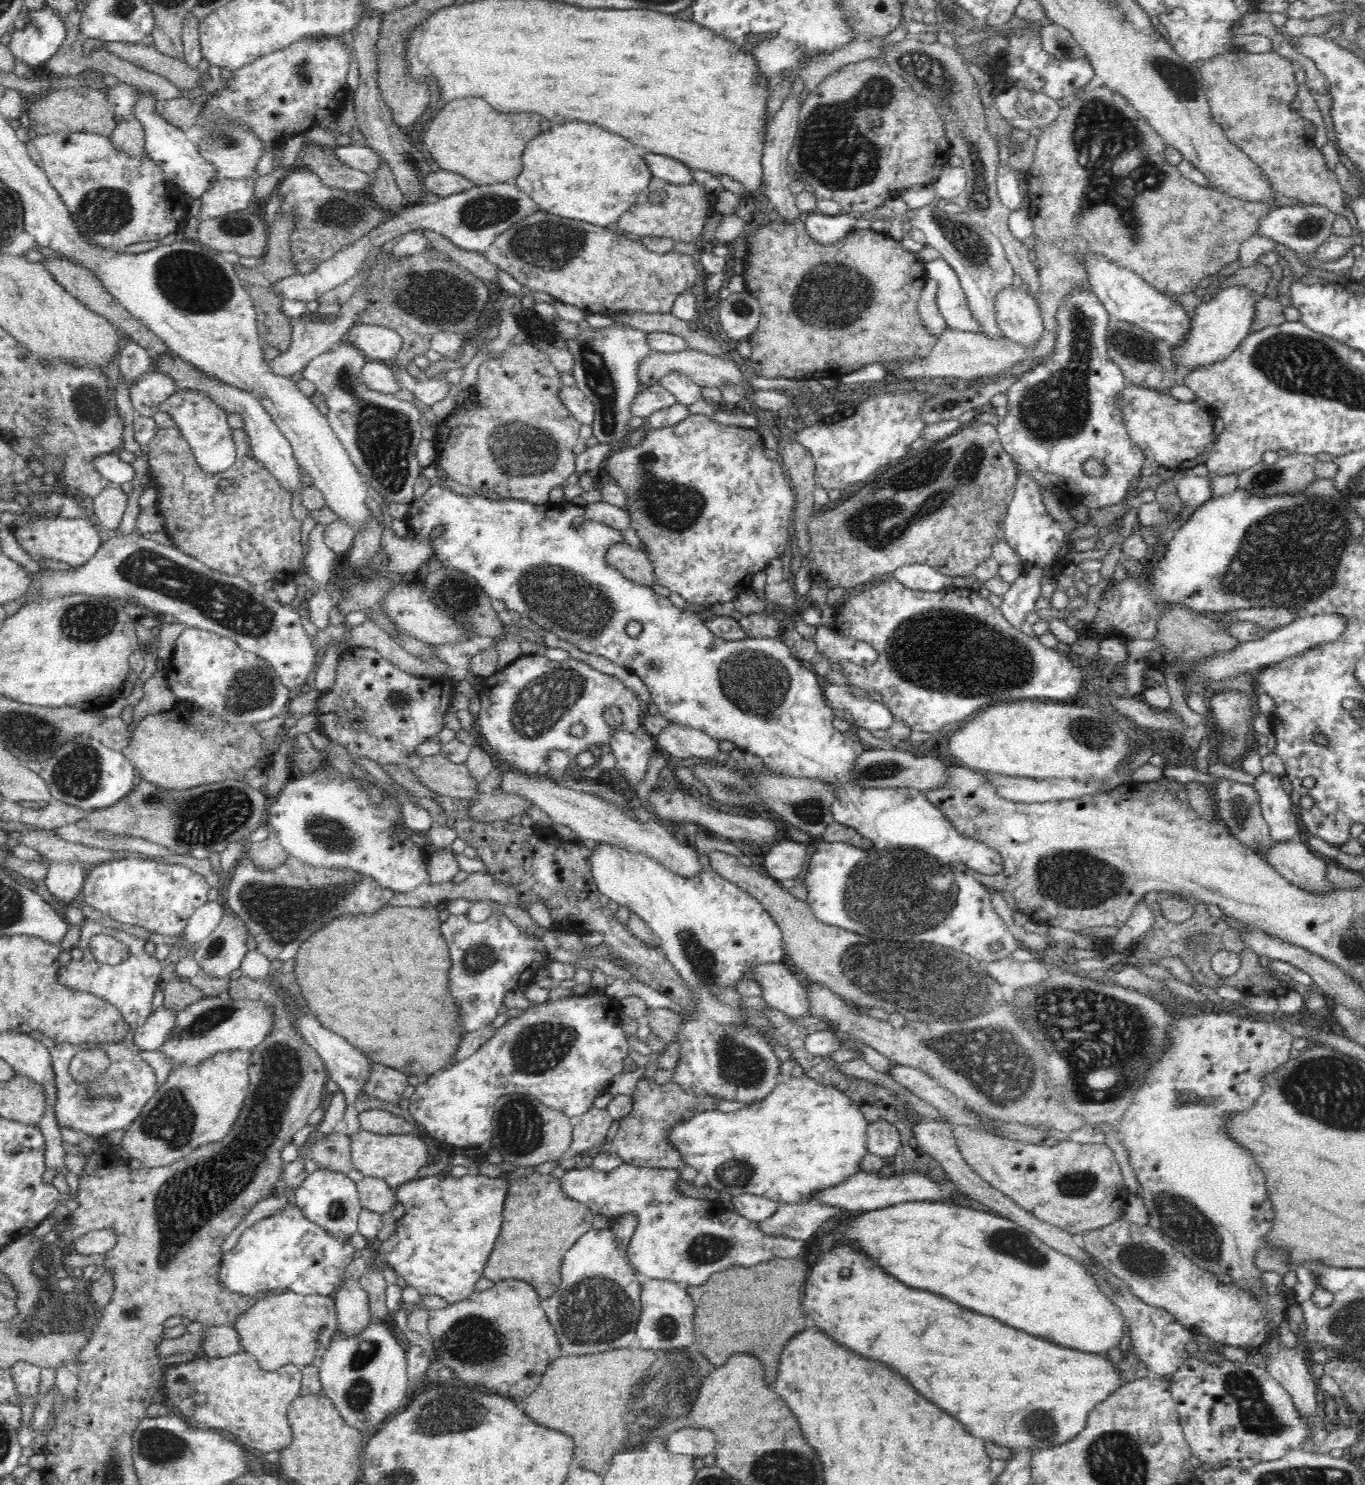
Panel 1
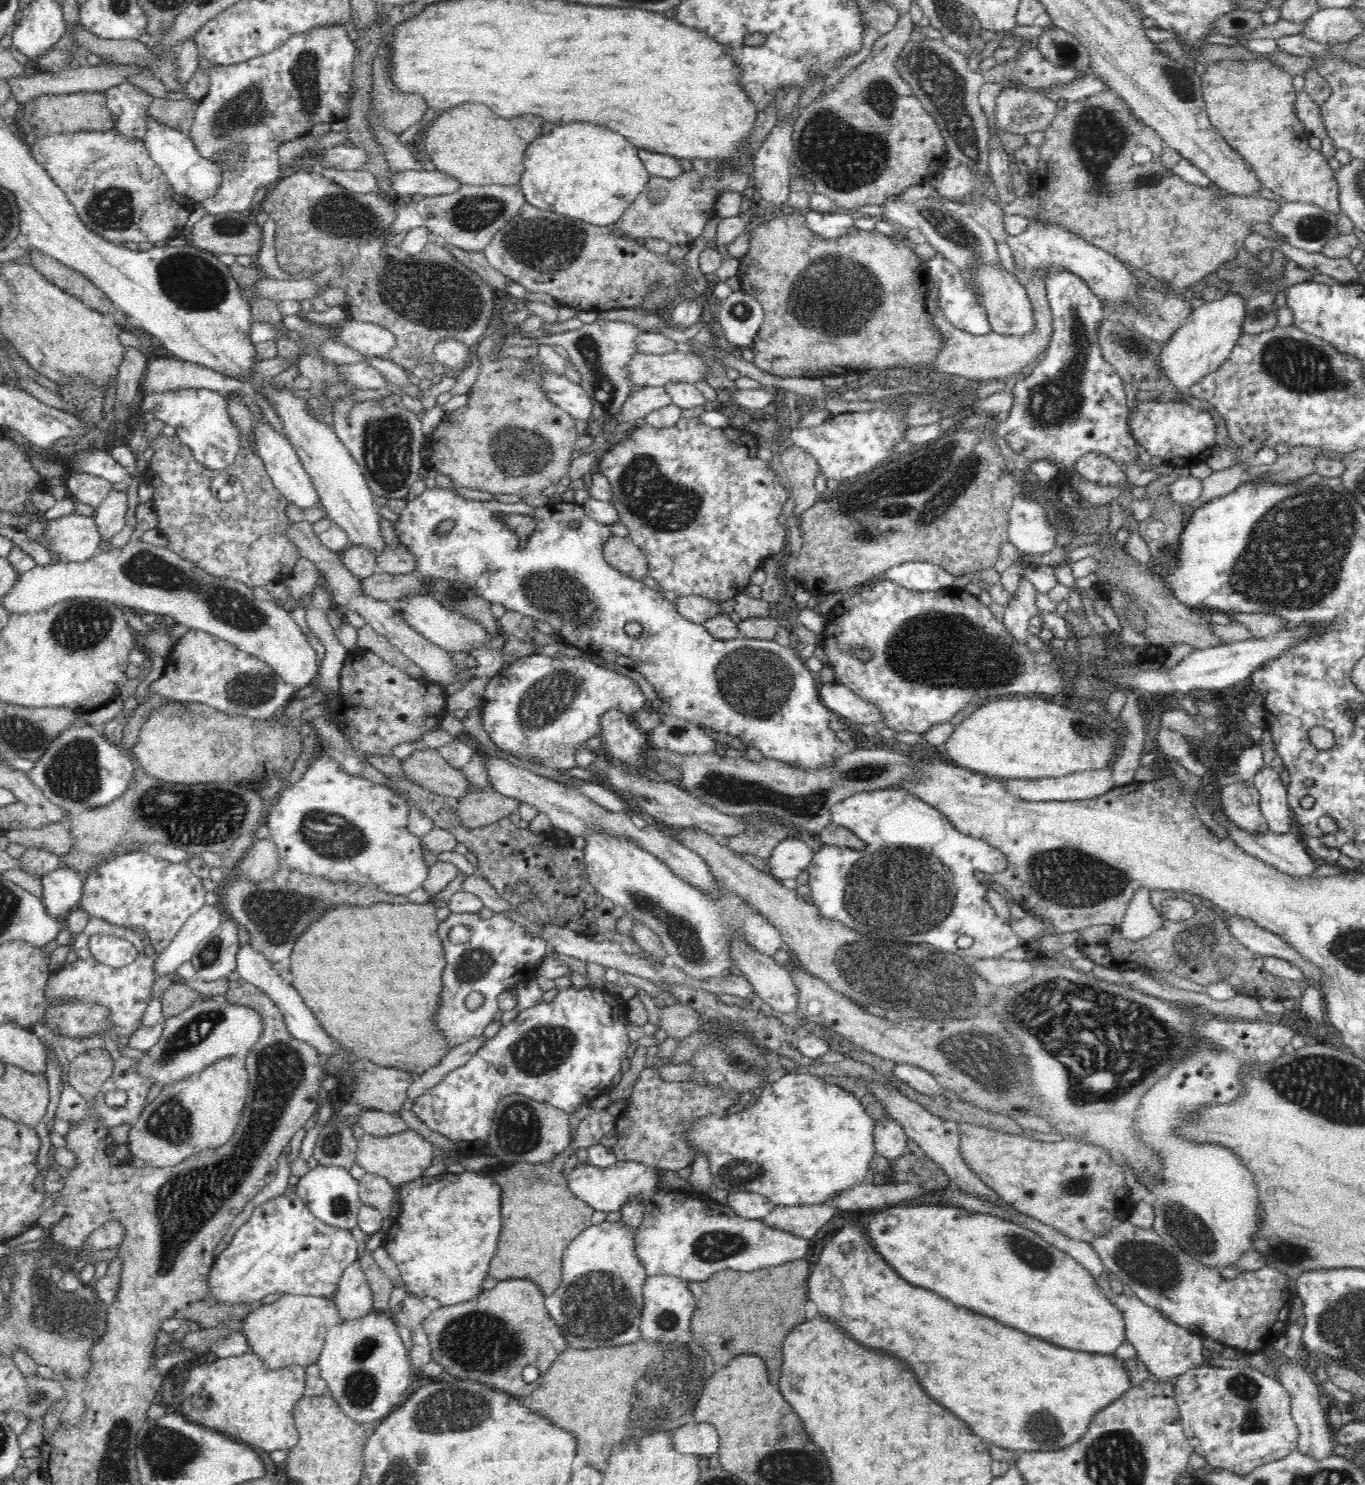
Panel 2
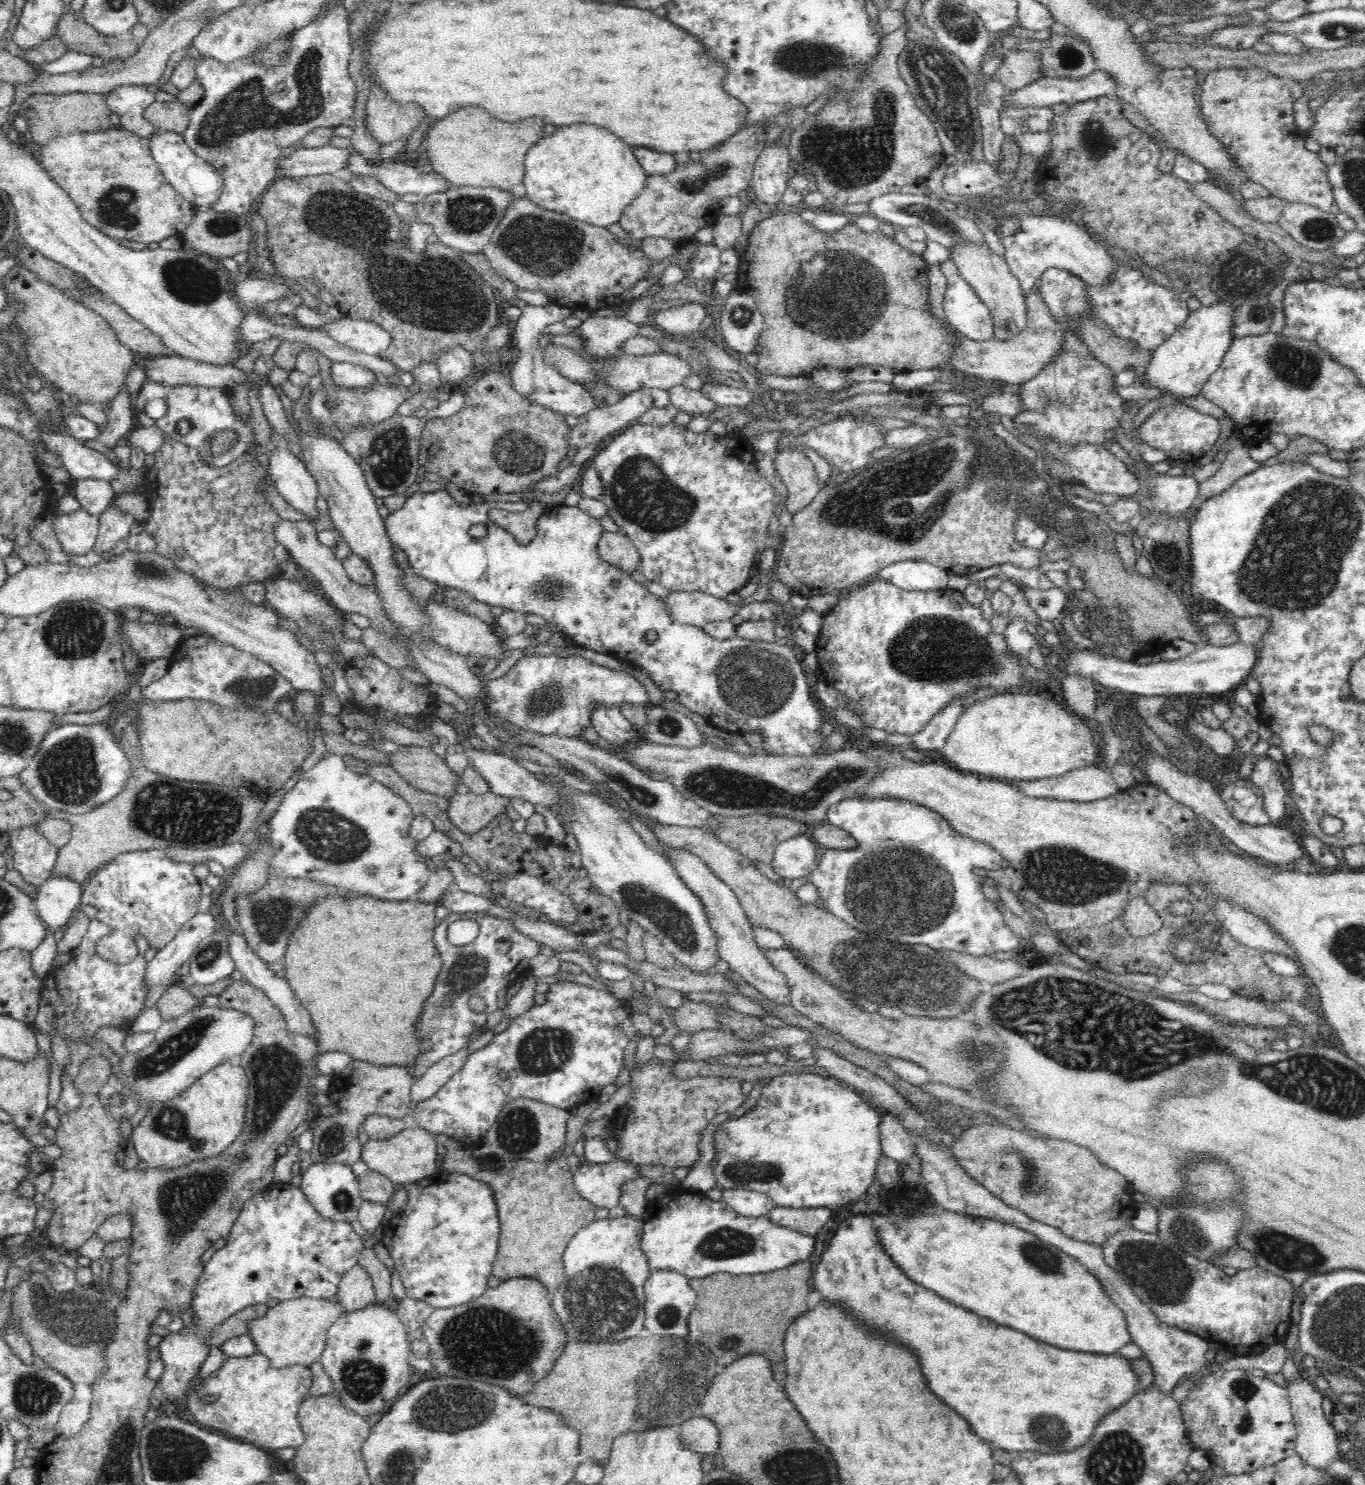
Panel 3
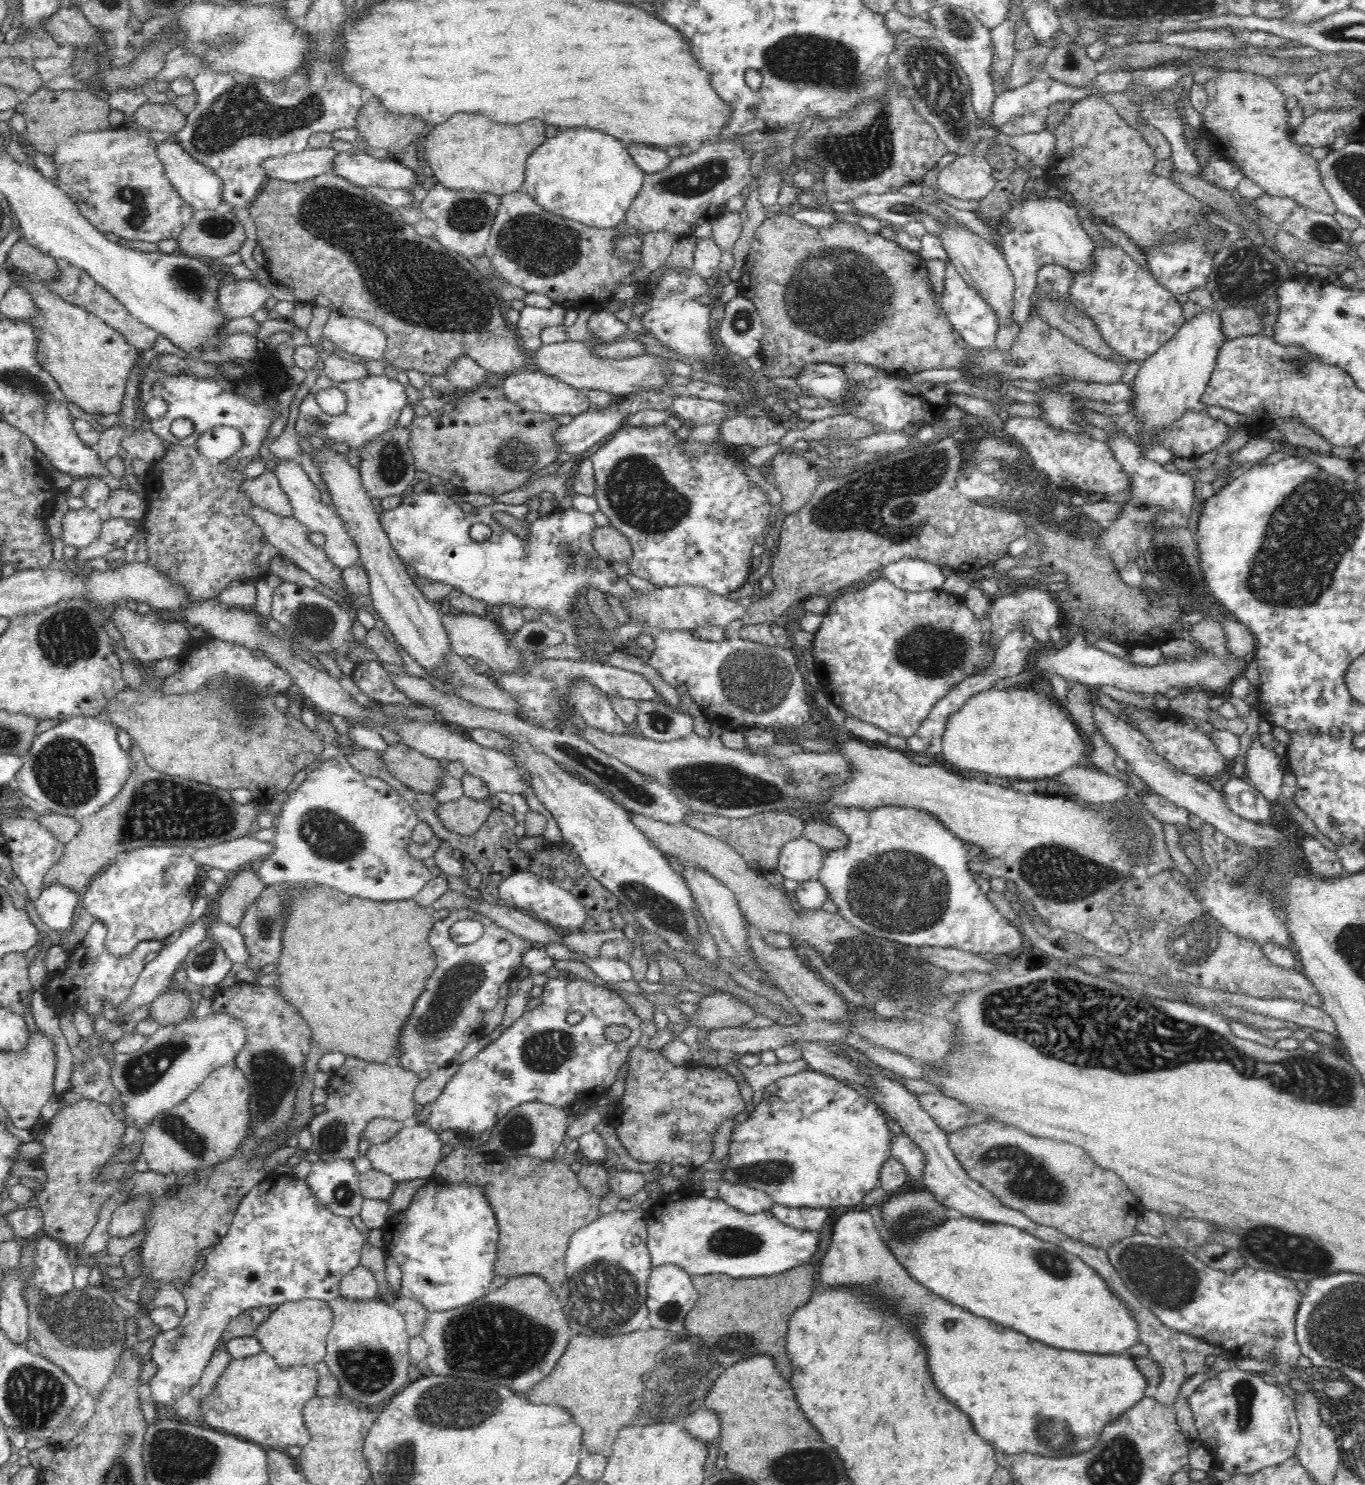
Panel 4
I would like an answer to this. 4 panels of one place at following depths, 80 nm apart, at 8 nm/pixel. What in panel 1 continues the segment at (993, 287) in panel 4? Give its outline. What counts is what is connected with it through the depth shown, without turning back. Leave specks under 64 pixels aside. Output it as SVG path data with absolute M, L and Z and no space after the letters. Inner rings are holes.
M1019 287L998 294L996 319L1007 338L1023 348L1033 348L1042 340L1045 326L1041 308L1036 298Z

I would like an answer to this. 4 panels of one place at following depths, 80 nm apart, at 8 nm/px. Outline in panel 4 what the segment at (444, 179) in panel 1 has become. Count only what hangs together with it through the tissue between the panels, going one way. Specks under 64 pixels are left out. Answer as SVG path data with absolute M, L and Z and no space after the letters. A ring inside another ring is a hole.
M356 148L338 154L334 173L360 187L380 185L396 190L414 190L416 186L422 186L426 192L430 192L439 184L431 172L427 172L426 178L418 182L418 174L401 161L388 158L379 160Z

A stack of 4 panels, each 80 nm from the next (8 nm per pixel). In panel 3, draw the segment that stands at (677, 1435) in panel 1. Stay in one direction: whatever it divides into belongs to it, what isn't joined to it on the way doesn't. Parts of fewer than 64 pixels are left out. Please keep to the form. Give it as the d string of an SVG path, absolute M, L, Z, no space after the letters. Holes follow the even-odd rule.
M695 1416L683 1422L678 1430L682 1448L702 1455L718 1452L718 1428L710 1420Z

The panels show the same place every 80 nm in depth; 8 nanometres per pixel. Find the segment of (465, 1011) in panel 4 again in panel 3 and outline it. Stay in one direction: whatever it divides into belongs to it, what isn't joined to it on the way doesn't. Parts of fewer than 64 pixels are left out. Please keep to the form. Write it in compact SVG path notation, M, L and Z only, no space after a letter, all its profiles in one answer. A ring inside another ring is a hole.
M468 912L467 914L451 913L444 921L440 922L435 929L434 940L441 955L443 966L436 982L436 994L426 1004L426 1012L420 1020L420 1036L423 1038L423 1056L416 1060L419 1071L428 1068L431 1064L441 1058L467 1047L472 1041L486 1032L488 1016L501 1008L497 994L500 990L510 987L512 990L517 987L520 981L532 975L531 961L536 959L541 953L545 952L545 946L531 937L525 936L510 919L494 918L485 913ZM460 920L472 920L478 923L480 932L478 938L470 944L464 946L453 945L447 939L447 931L450 924ZM473 996L484 998L486 1009L483 1012L474 1012L469 1007L469 1000Z

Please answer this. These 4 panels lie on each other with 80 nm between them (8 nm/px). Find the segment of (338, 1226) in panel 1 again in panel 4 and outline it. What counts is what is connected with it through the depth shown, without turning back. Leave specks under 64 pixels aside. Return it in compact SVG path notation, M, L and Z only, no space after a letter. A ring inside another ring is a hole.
M318 1160L311 1166L310 1174L305 1178L305 1186L315 1196L321 1206L336 1217L354 1218L360 1214L363 1200L359 1187L360 1173L353 1167L352 1160Z

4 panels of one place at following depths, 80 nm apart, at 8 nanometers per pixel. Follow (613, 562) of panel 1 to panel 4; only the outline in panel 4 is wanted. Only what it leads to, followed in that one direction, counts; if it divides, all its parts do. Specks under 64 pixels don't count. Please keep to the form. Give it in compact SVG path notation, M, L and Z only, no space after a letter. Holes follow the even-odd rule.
M611 525L598 526L594 534L595 550L597 554L610 563L628 565L635 556L632 544L619 530Z

